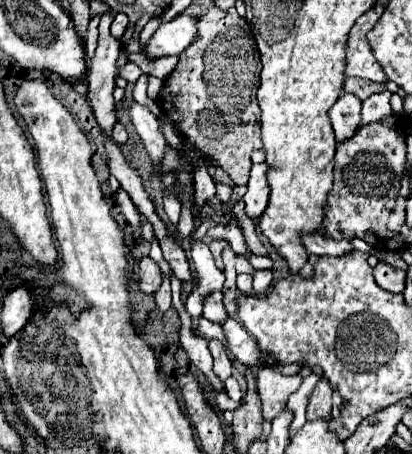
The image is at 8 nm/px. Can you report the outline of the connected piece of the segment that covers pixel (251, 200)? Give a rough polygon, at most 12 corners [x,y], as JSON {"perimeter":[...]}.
{"perimeter":[[267,163],[251,167],[245,213],[257,219],[267,207]]}

